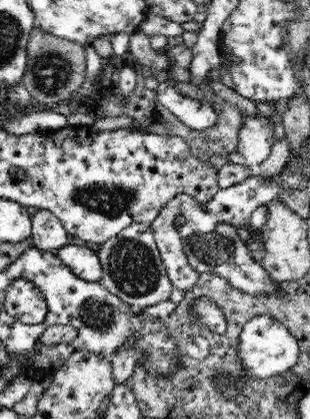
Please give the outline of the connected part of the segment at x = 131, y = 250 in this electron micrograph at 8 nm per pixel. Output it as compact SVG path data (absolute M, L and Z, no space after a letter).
M133 223L124 228L117 236L101 244L98 252L102 264L100 284L109 293L119 297L125 304L143 310L151 305L166 301L171 296L173 284L167 271L150 225Z

